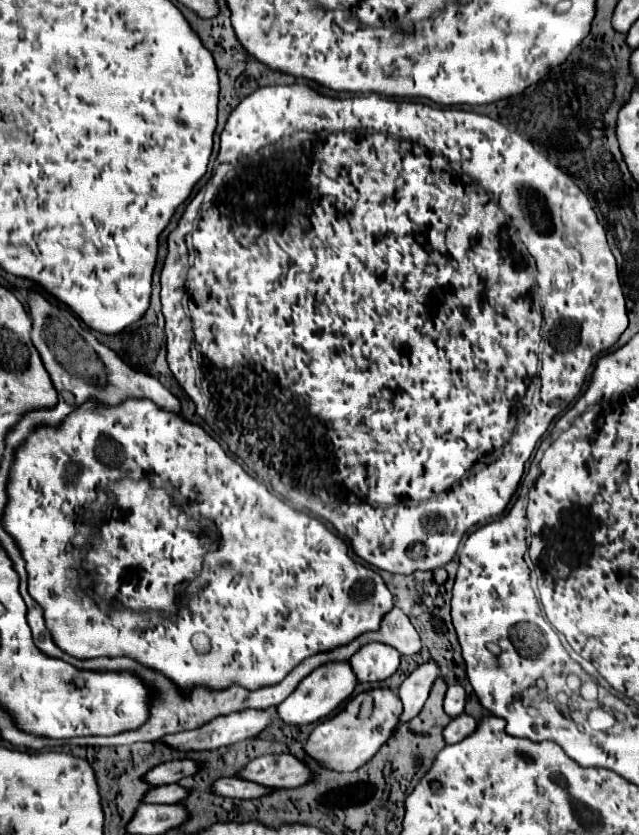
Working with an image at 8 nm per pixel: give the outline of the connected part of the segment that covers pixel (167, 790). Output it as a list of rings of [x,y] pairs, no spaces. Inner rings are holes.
[[[161,785],[147,791],[147,799],[143,803],[175,803],[179,799],[185,799],[187,791],[183,787],[175,785]]]

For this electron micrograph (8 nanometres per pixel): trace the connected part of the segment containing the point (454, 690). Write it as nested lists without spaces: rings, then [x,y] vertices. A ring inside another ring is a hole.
[[[451,685],[445,693],[445,703],[443,703],[443,711],[449,717],[459,717],[463,713],[465,707],[465,691],[461,685]]]

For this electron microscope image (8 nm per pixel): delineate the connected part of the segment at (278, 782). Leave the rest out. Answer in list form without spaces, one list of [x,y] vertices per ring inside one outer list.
[[[263,755],[249,761],[237,777],[263,787],[299,787],[311,779],[309,769],[293,755]]]

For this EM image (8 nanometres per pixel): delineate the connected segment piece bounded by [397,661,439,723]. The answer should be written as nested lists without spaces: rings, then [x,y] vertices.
[[[429,661],[421,667],[417,667],[399,687],[397,695],[403,703],[403,713],[399,717],[399,723],[411,721],[415,715],[419,715],[419,711],[423,709],[423,703],[429,697],[429,689],[433,685],[433,681],[439,677],[439,667]]]

